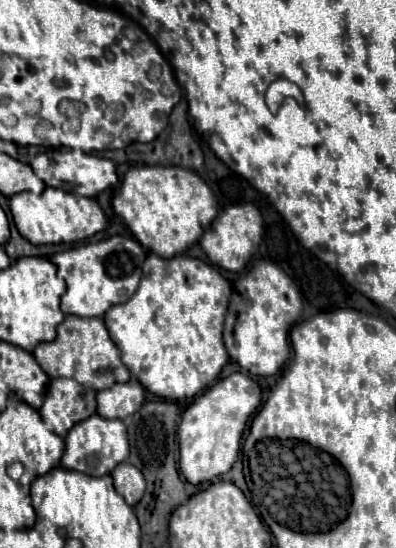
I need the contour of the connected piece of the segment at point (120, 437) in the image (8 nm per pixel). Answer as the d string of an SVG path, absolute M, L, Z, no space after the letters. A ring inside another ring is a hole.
M92 415L82 423L76 423L66 435L66 447L62 455L62 467L74 469L92 477L108 475L112 469L128 459L128 437L126 427L120 419L102 419L100 415Z

